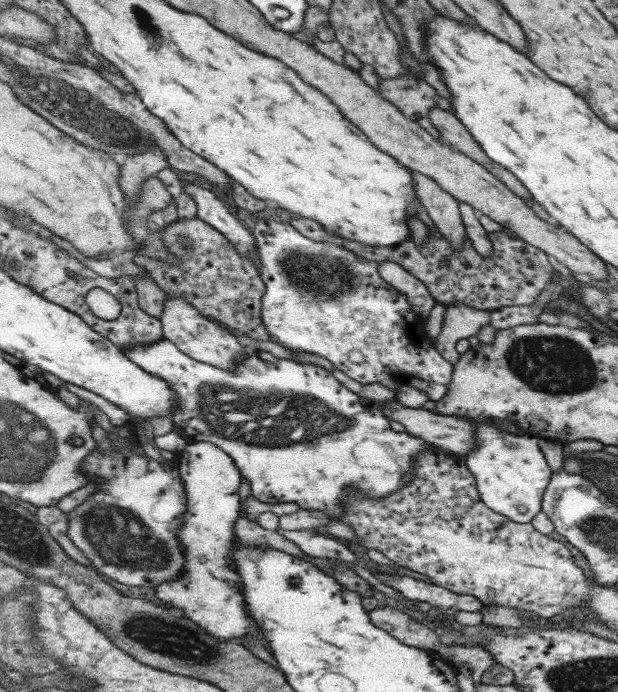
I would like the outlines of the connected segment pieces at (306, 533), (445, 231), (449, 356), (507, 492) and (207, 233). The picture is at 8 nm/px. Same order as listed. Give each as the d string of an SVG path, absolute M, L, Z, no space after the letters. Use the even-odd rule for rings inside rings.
M277 530L277 532L289 537L295 541L303 552L315 556L317 558L333 558L337 561L343 561L347 564L359 562L359 556L355 552L351 552L346 545L338 542L336 539L331 539L323 536L319 532L312 530Z
M413 171L412 177L416 195L436 228L451 241L455 250L461 250L467 241L467 232L459 212L459 200L425 173Z
M463 303L447 305L443 330L434 338L435 348L448 362L455 365L461 360L460 353L455 350L457 342L463 338L475 336L489 322L491 322L490 311L470 307Z
M479 419L476 430L478 445L468 452L466 462L477 479L481 499L491 510L515 522L531 523L543 510L545 491L554 475L539 448L539 437L500 431L488 419Z
M199 218L177 219L165 227L165 245L169 253L179 259L177 264L168 265L147 258L138 259L137 264L146 268L165 292L166 299L185 298L202 315L217 319L254 339L270 340L269 329L262 318L266 290L262 273L257 270L253 260L239 254L225 234ZM183 238L191 238L189 245L185 245Z

